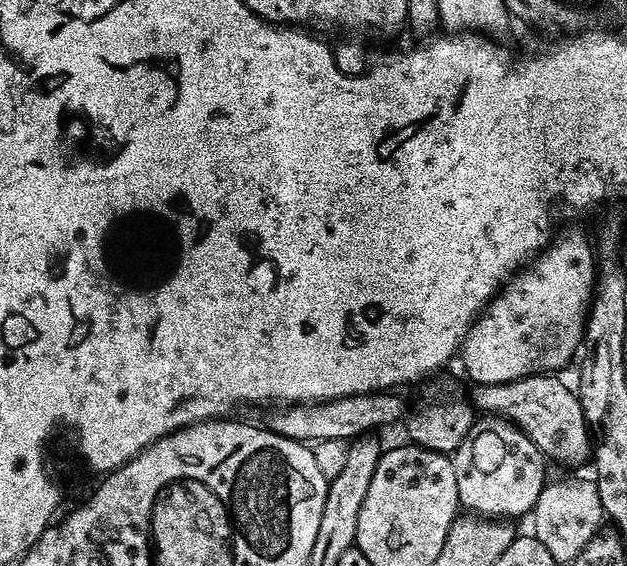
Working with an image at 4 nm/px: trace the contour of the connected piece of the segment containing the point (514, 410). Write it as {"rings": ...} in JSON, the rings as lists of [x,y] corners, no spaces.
{"rings":[[[532,374],[529,378],[519,378],[506,384],[490,384],[489,386],[477,385],[470,402],[481,415],[506,418],[513,422],[519,430],[530,440],[547,459],[558,460],[566,464],[580,464],[592,454],[592,434],[585,414],[582,412],[579,395],[572,391],[554,374]]]}

